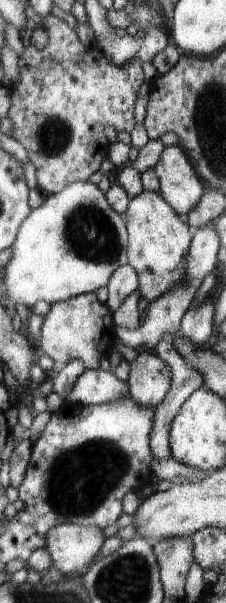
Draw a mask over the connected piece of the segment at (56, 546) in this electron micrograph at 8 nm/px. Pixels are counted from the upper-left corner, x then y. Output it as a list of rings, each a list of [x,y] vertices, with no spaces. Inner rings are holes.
[[[57,524],[47,532],[46,549],[64,577],[80,577],[93,563],[104,543],[100,527]]]

